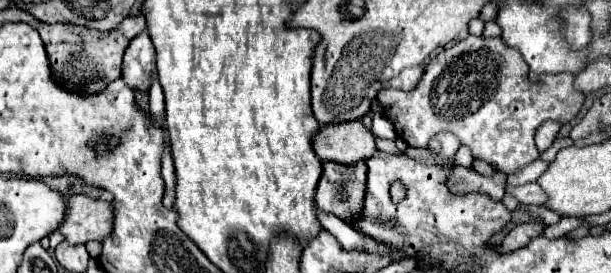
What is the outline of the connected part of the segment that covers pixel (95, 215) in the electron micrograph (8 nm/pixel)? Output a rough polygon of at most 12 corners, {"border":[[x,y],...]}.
{"border":[[69,196],[59,232],[69,244],[103,242],[113,204]]}

